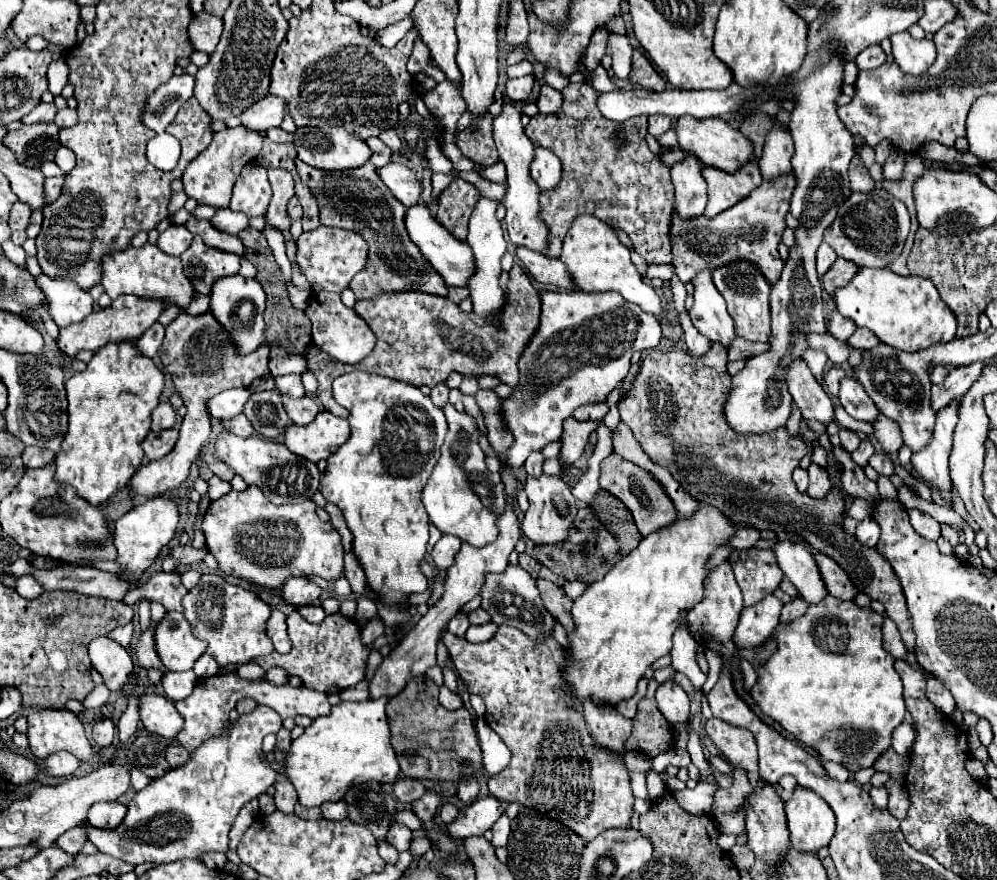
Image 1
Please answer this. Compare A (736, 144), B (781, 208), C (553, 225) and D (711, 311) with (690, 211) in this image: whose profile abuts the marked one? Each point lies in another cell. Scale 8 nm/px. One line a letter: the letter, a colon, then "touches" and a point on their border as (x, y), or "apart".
A: touches (695, 157)
B: touches (687, 219)
C: touches (673, 189)
D: apart

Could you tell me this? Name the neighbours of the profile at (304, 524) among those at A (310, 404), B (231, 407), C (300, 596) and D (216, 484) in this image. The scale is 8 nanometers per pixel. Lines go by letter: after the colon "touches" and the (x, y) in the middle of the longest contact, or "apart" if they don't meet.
A: apart
B: apart
C: touches (291, 578)
D: touches (222, 495)

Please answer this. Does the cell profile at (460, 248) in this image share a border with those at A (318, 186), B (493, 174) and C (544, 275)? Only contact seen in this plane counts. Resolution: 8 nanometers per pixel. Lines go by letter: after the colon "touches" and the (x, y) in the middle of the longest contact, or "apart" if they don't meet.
A: touches (421, 252)
B: apart
C: apart

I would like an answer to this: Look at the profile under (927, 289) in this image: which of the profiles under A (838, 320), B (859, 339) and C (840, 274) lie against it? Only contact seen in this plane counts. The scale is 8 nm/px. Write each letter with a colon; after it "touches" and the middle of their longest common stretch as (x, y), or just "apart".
A: touches (846, 317)
B: touches (871, 331)
C: touches (846, 283)

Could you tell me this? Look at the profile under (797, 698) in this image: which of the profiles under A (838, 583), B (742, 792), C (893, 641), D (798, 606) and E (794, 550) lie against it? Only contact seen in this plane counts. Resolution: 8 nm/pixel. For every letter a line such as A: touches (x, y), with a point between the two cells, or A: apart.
A: touches (839, 598)
B: apart
C: touches (882, 641)
D: touches (797, 618)
E: touches (820, 601)

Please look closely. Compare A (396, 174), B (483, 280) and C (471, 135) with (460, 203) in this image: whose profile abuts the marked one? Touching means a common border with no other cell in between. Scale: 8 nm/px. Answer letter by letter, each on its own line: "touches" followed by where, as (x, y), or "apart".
A: apart
B: touches (470, 217)
C: apart

